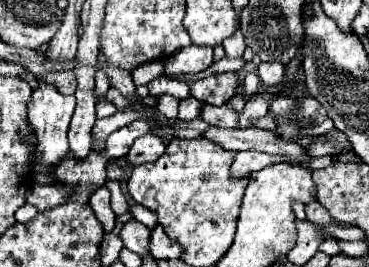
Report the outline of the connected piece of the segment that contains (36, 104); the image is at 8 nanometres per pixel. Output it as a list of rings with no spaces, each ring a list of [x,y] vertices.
[[[39,80],[37,88],[33,90],[33,98],[27,106],[27,116],[29,116],[29,122],[31,122],[35,136],[37,136],[37,178],[35,180],[39,184],[53,184],[53,178],[47,174],[47,170],[57,166],[59,160],[69,152],[69,144],[67,144],[65,134],[69,130],[73,110],[75,110],[73,96],[63,96],[63,94],[59,94],[57,86]]]

